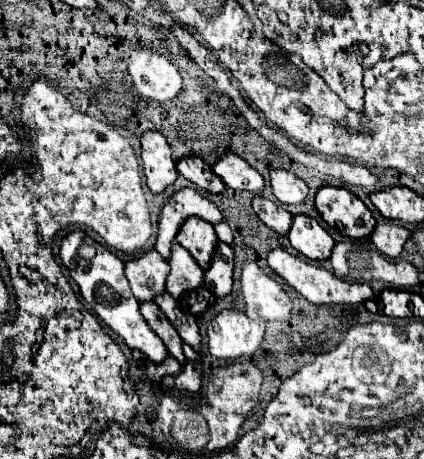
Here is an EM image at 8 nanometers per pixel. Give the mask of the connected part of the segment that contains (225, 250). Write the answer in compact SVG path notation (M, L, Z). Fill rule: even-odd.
M218 241L212 265L204 271L204 285L216 295L224 297L232 291L232 269L234 269L234 251L230 245Z

